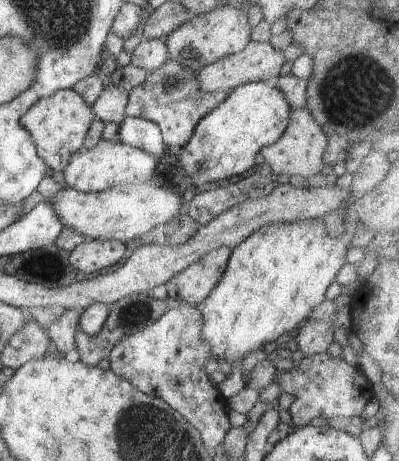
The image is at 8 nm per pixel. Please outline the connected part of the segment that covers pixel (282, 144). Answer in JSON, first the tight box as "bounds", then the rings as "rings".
{"bounds":[260,107,327,178],"rings":[[[295,107],[290,110],[290,119],[287,123],[285,132],[273,144],[264,146],[260,152],[265,158],[265,164],[271,167],[271,170],[281,176],[304,176],[305,178],[319,174],[323,168],[323,152],[327,146],[327,135],[317,124],[313,115],[305,107]]]}

